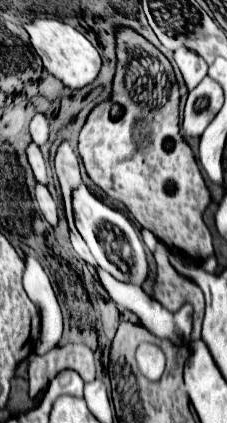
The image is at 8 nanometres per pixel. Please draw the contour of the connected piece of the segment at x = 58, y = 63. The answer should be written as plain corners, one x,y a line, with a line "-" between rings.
35,18
31,22
25,22
23,28
27,30
27,34
31,38
33,50
43,60
43,66
55,78
59,78
65,86
83,88
97,78
97,72
101,68
101,56
93,48
93,44
81,32
77,32
73,26
69,26
57,18

